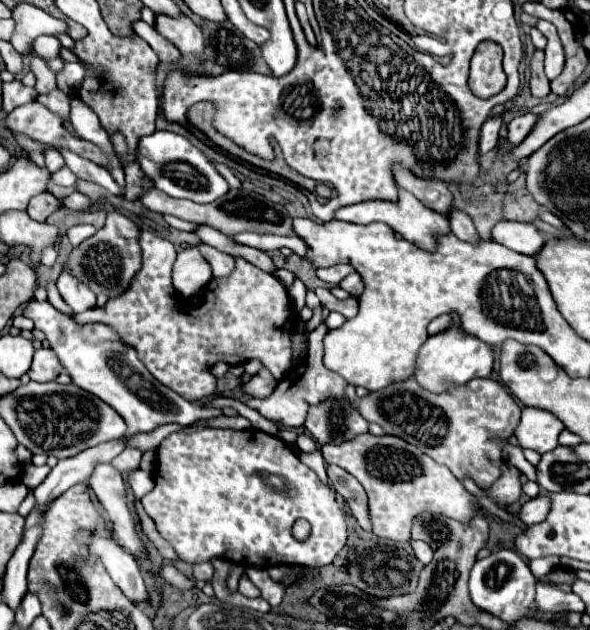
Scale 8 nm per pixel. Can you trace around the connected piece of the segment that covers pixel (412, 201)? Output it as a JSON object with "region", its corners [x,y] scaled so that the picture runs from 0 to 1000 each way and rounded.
{"region":[[[678,300],[675,306],[675,322],[654,322],[654,319],[627,319],[627,322],[603,322],[593,329],[580,329],[576,335],[569,335],[569,348],[580,351],[593,351],[593,354],[631,354],[631,351],[647,351],[654,357],[661,357],[671,370],[678,370],[688,383],[702,386],[712,395],[725,395],[725,398],[739,398],[739,386],[746,379],[746,373],[759,373],[763,370],[763,354],[759,348],[753,348],[749,341],[742,341],[739,335],[719,329],[698,306]]]}

